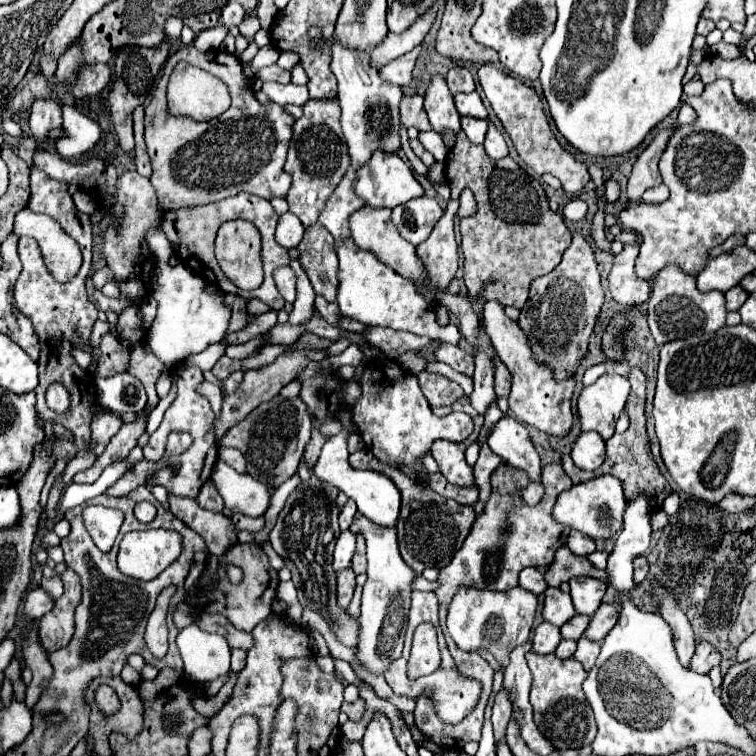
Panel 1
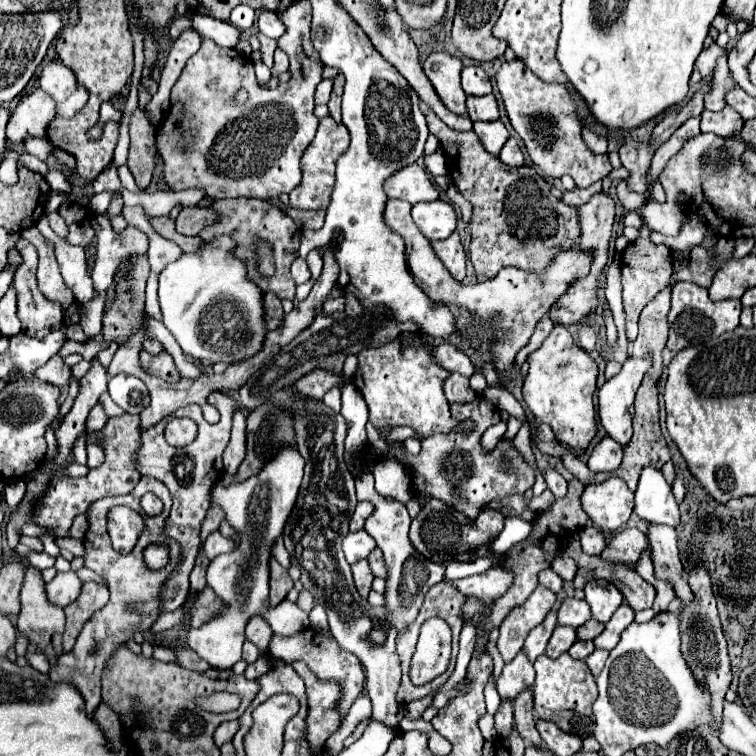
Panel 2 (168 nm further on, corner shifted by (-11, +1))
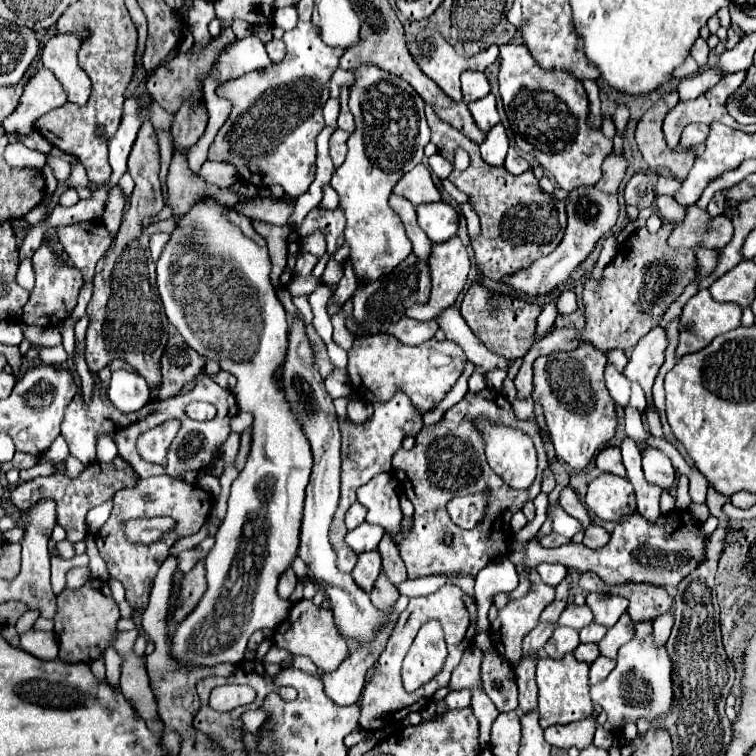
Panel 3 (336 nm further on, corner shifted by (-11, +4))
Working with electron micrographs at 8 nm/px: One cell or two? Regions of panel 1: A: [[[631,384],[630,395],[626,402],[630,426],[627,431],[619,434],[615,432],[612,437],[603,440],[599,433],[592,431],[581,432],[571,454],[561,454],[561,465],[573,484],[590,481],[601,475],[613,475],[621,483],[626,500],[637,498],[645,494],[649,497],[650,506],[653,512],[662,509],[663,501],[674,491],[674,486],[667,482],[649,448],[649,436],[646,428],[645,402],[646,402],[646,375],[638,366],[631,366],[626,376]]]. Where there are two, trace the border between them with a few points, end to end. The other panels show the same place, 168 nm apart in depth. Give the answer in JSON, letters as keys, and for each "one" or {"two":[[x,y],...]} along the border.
{"A":{"two":[[606,440],[604,460],[598,467],[592,470],[584,470],[577,466],[570,455]]}}

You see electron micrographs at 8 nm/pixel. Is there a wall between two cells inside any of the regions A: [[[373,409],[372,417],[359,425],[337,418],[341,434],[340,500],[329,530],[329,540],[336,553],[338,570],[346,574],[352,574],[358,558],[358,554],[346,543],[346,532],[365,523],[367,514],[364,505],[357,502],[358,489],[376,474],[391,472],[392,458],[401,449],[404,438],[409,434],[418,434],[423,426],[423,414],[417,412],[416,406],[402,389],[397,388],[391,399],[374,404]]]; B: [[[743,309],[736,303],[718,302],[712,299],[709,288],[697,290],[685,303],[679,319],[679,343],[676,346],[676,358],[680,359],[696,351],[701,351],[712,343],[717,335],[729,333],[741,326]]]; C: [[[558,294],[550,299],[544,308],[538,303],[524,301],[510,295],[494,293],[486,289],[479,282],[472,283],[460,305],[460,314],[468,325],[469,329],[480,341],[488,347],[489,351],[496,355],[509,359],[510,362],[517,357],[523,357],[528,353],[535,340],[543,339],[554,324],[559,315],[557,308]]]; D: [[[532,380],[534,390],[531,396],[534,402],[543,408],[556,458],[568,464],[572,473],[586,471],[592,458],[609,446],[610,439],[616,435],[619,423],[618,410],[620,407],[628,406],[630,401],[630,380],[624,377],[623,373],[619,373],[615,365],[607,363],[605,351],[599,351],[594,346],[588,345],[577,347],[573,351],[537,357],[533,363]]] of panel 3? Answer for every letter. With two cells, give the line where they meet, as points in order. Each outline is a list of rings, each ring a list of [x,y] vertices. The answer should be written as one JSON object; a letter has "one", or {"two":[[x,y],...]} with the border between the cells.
{"A":{"two":[[356,502],[347,509],[344,516],[347,530]]},"B":"one","C":{"two":[[543,308],[536,319],[536,338]]},"D":{"two":[[607,363],[604,368],[605,387],[618,409]]}}

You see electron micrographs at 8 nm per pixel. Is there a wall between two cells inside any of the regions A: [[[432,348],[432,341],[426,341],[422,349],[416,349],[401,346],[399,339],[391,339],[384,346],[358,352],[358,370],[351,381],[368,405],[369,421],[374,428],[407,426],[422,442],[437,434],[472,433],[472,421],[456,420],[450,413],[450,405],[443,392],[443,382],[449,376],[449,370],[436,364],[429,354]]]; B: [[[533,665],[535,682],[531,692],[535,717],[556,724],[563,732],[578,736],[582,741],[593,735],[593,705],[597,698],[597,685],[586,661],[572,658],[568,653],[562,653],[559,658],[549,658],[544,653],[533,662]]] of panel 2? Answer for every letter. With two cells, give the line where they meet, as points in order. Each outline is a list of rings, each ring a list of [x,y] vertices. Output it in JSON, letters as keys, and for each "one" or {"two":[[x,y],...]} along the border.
{"A":"one","B":"one"}

